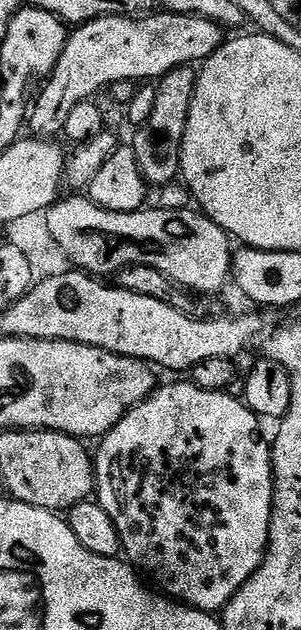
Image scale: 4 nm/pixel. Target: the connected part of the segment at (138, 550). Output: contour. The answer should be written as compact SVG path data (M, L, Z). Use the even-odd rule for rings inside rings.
M186 381L170 383L167 387L159 386L143 403L127 411L107 435L101 436L99 443L102 444L98 447L98 455L96 451L93 456L96 502L104 509L104 513L108 513L108 517L112 517L112 525L116 525L116 533L120 533L125 558L139 572L147 576L150 574L169 598L184 603L187 607L211 613L221 612L266 558L274 504L274 470L270 460L271 444L262 436L261 425L263 426L259 416L255 415L243 400L234 399L226 391L209 391L198 387L193 381Z

